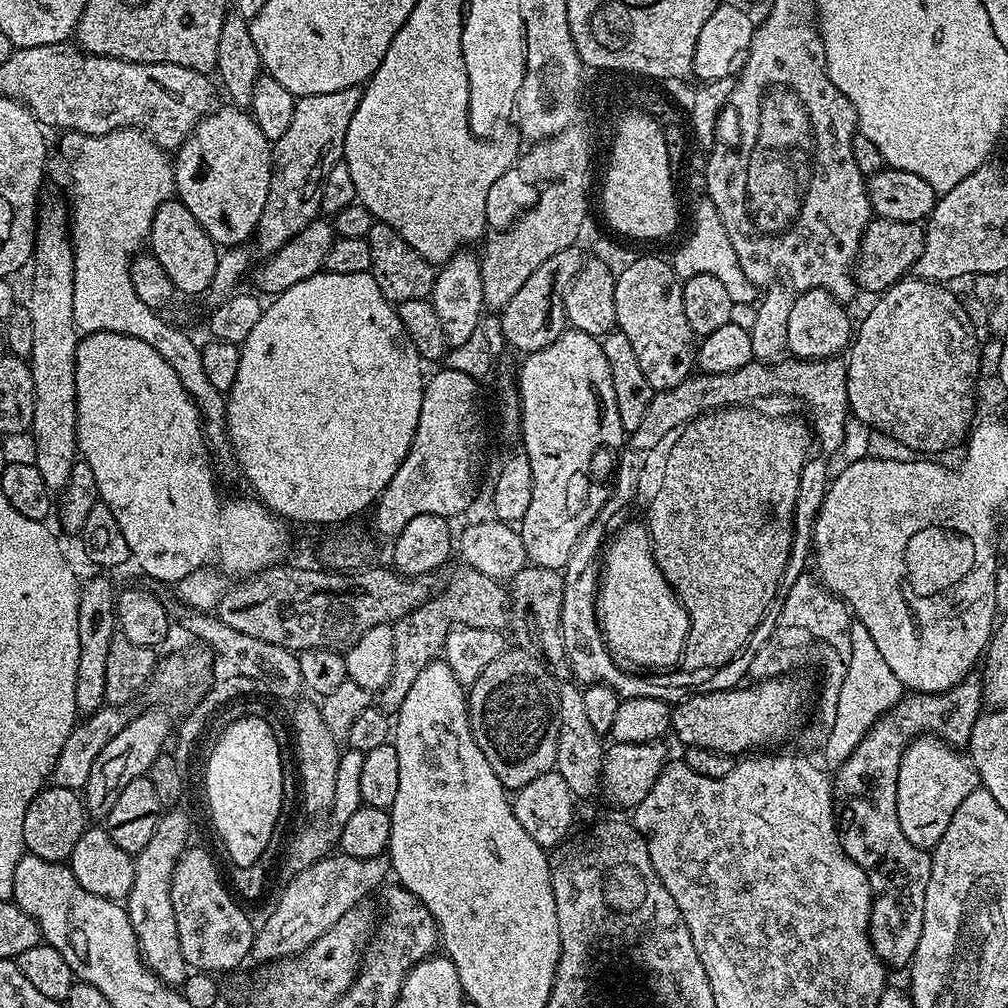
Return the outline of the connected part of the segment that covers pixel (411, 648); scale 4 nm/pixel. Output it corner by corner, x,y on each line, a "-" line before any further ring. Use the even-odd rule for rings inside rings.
460,566
445,584
443,581
442,587
432,599
392,625
394,670
390,670
390,682
386,682
386,686
378,693
380,711
387,714
400,711
402,702
406,702
406,694
410,694
410,686
414,686
414,678
418,678
424,667
443,653
448,633
457,622
463,626
500,630
509,623
509,620
510,605
505,585
494,578
486,578
486,574
478,570

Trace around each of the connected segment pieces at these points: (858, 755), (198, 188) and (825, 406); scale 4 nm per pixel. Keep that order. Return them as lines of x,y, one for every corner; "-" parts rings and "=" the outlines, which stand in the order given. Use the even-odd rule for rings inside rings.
969,674
945,692
904,694
886,715
870,726
850,758
831,777
840,845
854,863
862,866
870,882
872,909
868,937
872,949
889,969
907,969
911,965
918,938
922,938
926,882
930,882
932,865
932,857
925,849
904,840
899,825
895,794
900,759
908,745
920,737
935,737
954,749
963,749
981,711
982,680
976,674
=
217,107
209,111
196,124
196,129
188,135
184,145
174,152
175,195
186,206
186,210
190,210
194,218
198,218
198,226
202,226
206,234
210,234
216,245
224,248
244,246
253,239
258,218
262,218
264,213
272,173
272,144
266,134
258,130
256,121
243,107
229,107
=
843,359
831,360
798,360
787,362
759,363
753,362
726,374
693,374
680,383
680,396
684,392
736,392
736,388
752,388
756,384
756,392
764,392
759,407
765,413
776,414
781,411
784,400
776,396
781,392
784,396
797,396
808,411
807,419
813,433
820,435
819,451
829,457
842,446
846,422
850,419
848,406
848,365

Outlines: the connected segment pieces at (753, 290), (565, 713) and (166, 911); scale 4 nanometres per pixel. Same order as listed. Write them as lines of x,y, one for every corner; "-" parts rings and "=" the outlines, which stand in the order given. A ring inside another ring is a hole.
709,200
703,201
688,238
677,250
670,263
676,272
676,276
681,280
694,277
695,274
713,274
713,276
718,277
722,286
729,291
732,303
753,304
759,299
759,287
742,272
730,238
726,234
717,210
=
561,683
556,689
556,701
558,702
556,717
560,723
560,733
558,734
558,750
556,751
554,770
558,774
562,774
562,778
566,778
566,786
570,786
573,797
592,796
598,792
602,784
600,771
604,761
605,745
600,744
601,733
596,732
590,726
589,718
586,715
583,691
575,683
=
168,810
161,815
158,826
154,830
153,836
150,837
150,842
146,842
146,846
135,857
134,886
128,895
126,907
130,926
134,926
134,934
138,938
138,950
144,965
164,984
180,986
183,985
184,979
189,976
190,969
188,963
182,958
182,946
178,946
178,921
174,919
174,902
170,898
170,886
174,878
176,863
179,862
180,855
189,847
190,841
188,841
187,814
172,811
176,810

